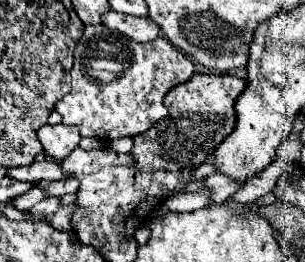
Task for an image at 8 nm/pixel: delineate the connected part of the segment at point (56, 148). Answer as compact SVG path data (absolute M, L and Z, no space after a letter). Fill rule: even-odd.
M42 125L38 129L38 139L46 151L46 155L56 157L56 159L64 159L70 155L70 151L74 147L78 147L80 141L80 133L78 127L72 125Z

